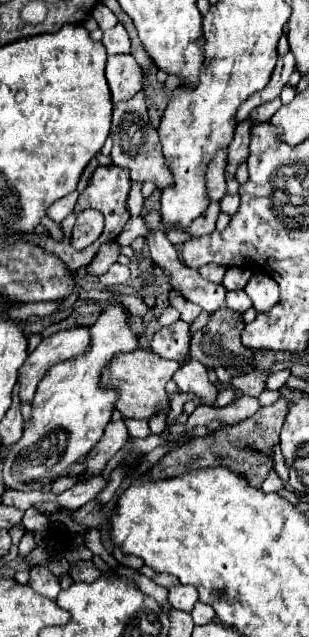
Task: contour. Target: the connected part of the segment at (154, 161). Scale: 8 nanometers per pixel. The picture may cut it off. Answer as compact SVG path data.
M138 92L136 96L132 96L132 100L124 100L124 102L114 104L110 138L114 142L112 162L120 168L126 168L130 172L132 182L146 182L148 180L148 182L154 182L160 190L172 184L172 174L164 164L158 132L152 126L150 116L148 116L148 104L146 104L144 92Z

